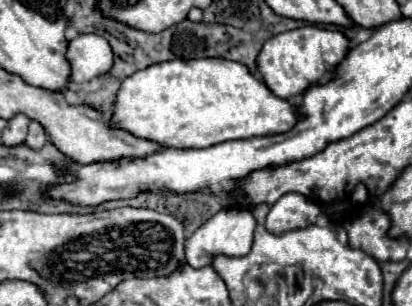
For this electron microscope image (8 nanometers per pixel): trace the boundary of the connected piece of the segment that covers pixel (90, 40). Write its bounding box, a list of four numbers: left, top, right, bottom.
[66,34,114,84]

